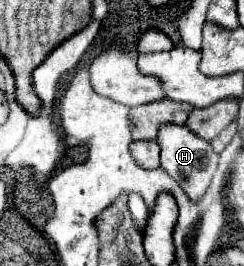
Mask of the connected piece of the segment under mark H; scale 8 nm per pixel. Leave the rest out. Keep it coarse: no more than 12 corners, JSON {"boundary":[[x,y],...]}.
{"boundary":[[187,126],[159,128],[161,168],[199,200],[217,152]]}

